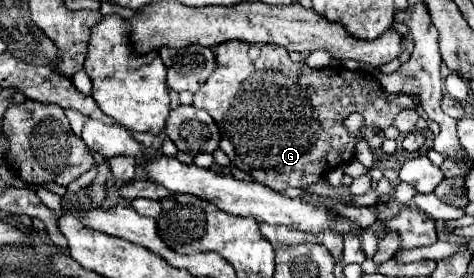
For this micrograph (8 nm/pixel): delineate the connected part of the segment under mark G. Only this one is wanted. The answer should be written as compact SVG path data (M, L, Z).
M223 42L215 48L217 70L209 76L203 88L193 96L193 106L211 114L219 124L221 142L219 148L229 160L247 172L255 182L267 184L277 192L287 188L307 190L311 184L323 180L327 172L343 166L355 158L355 146L363 140L363 130L351 134L343 130L343 120L359 112L363 116L363 128L385 130L393 124L395 116L405 108L417 108L417 102L409 96L391 96L377 82L377 78L363 70L347 70L343 66L307 68L289 58L287 50L279 44L247 44L247 42Z

